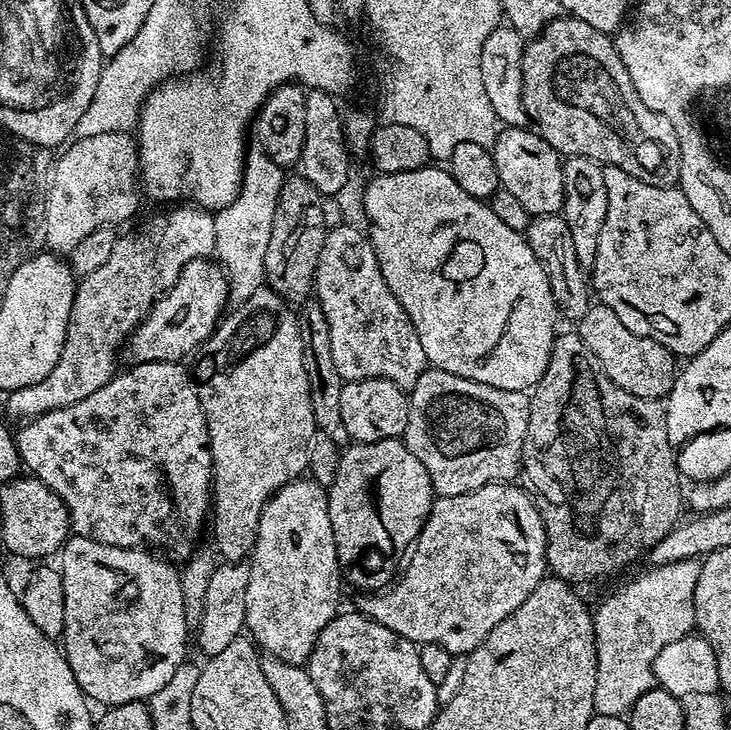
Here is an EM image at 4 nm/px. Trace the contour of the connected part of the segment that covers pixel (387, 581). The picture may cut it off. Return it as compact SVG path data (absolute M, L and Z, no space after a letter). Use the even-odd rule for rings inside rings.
M400 438L369 444L353 443L343 449L338 474L334 482L327 485L326 491L330 526L334 530L336 557L343 579L347 583L349 580L356 588L368 588L364 590L383 590L389 587L398 572L396 555L404 547L407 549L415 545L432 509L434 493L430 474L426 474L426 466L422 466L422 462L418 462L418 458L410 454L410 450Z

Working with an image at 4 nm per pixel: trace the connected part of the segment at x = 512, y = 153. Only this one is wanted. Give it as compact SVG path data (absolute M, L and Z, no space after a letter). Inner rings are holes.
M528 126L523 128L505 127L497 135L496 142L491 149L494 166L498 166L498 178L500 179L501 189L514 194L514 198L518 198L518 202L522 202L522 206L526 206L529 217L557 214L563 209L564 160L559 152L552 149L550 142L546 142L540 137L539 132Z

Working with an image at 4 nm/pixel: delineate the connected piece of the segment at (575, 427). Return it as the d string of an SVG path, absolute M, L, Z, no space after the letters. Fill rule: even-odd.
M575 332L557 335L552 342L550 358L542 378L530 392L530 418L528 419L528 433L524 439L524 455L522 457L522 487L532 497L546 530L546 568L551 575L559 580L577 582L576 580L600 580L603 576L612 576L623 568L628 568L636 559L643 557L666 534L670 534L677 524L681 523L680 504L682 508L682 477L676 469L676 453L668 441L668 427L666 426L666 408L660 400L638 398L626 390L619 388L602 370L598 358L590 354L590 346L582 342L582 338Z

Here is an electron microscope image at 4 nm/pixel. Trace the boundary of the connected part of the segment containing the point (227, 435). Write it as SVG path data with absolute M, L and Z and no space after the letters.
M270 287L259 288L246 298L246 302L235 305L216 325L216 331L204 341L202 351L199 353L200 361L194 368L194 380L196 383L196 393L202 402L204 416L208 420L208 449L212 451L212 502L210 505L210 536L216 539L215 551L223 557L225 561L247 561L252 555L252 547L256 544L258 534L258 522L266 502L281 488L286 486L291 480L301 479L307 473L308 459L306 450L310 446L310 438L318 431L316 419L314 418L314 406L310 402L310 378L306 374L306 362L304 361L304 337L302 335L302 320L294 313L293 305L284 300L278 293Z

